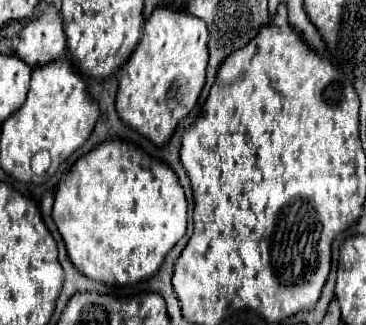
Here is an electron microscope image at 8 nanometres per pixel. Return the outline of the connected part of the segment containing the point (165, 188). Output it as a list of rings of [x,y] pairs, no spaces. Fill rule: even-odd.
[[[118,138],[104,140],[81,156],[64,174],[54,198],[54,224],[66,244],[70,262],[88,278],[104,284],[136,284],[158,272],[170,248],[186,234],[188,202],[178,176],[164,162],[154,160],[134,144]]]

